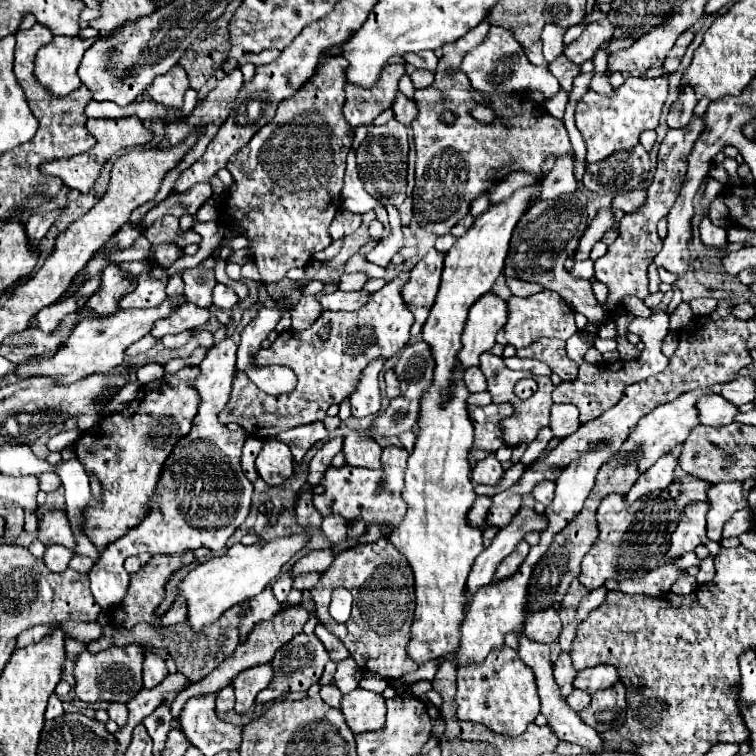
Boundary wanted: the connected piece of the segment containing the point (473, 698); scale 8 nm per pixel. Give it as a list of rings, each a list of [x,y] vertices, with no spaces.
[[[511,647],[491,651],[481,663],[457,667],[457,721],[475,721],[491,727],[495,733],[509,737],[521,735],[541,709],[537,683],[531,667],[527,667]]]

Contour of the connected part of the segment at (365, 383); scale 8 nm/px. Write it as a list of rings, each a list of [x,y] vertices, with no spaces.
[[[373,359],[367,369],[361,371],[361,379],[351,395],[351,413],[353,417],[367,417],[379,411],[381,393],[379,393],[379,371],[383,369],[385,359]]]

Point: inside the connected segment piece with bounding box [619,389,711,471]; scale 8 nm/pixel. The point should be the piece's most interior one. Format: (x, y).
(658, 433)

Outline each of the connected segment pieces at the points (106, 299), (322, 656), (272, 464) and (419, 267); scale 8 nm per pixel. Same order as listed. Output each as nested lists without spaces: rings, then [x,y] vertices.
[[[109,263],[101,277],[101,289],[87,299],[83,309],[93,311],[99,319],[115,315],[119,311],[119,299],[125,297],[127,289],[133,285],[133,277],[127,275],[119,263]]]
[[[299,633],[295,635],[289,643],[285,643],[273,657],[271,661],[271,667],[273,667],[273,681],[269,683],[267,689],[263,689],[255,703],[267,703],[267,701],[273,701],[273,699],[279,699],[283,697],[285,693],[293,693],[293,691],[307,691],[313,683],[319,681],[321,673],[323,673],[323,667],[325,663],[329,661],[329,655],[323,647],[323,643],[315,637],[315,635],[305,635],[305,633]]]
[[[267,439],[263,443],[263,449],[257,455],[255,465],[257,465],[257,473],[261,475],[261,479],[273,487],[289,479],[295,469],[291,449],[277,439]]]
[[[431,247],[429,253],[413,267],[411,279],[407,287],[403,287],[403,299],[407,299],[407,307],[415,315],[415,323],[411,327],[413,337],[421,333],[423,323],[429,317],[429,311],[441,281],[443,257],[445,257],[443,251],[437,251],[435,247]]]

